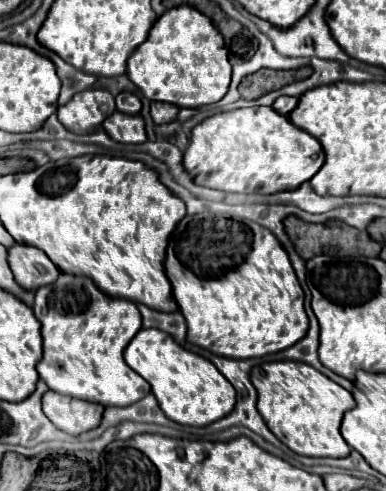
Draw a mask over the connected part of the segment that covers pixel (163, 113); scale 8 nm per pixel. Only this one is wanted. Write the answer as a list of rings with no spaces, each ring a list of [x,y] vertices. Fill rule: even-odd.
[[[152,102],[152,120],[156,122],[156,124],[168,124],[168,122],[172,122],[172,120],[176,120],[176,116],[178,116],[178,106],[174,106],[174,104],[162,104],[162,102]]]

